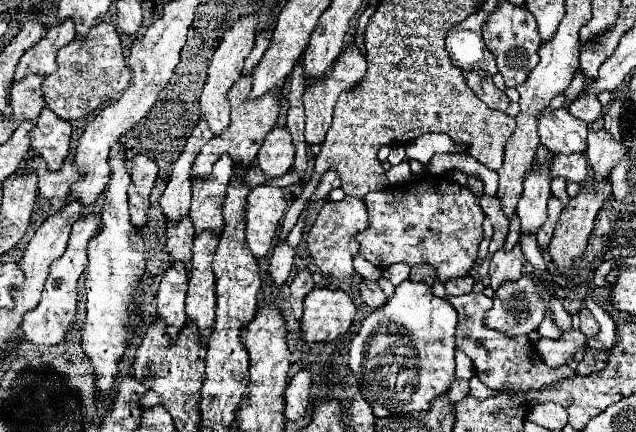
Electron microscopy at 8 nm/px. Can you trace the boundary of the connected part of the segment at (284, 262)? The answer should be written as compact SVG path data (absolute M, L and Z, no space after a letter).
M281 240L273 248L273 254L269 258L269 272L273 276L273 284L275 286L281 286L289 278L289 272L293 268L295 256L297 256L297 248L289 246L287 240Z

